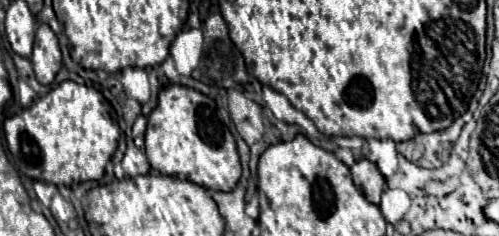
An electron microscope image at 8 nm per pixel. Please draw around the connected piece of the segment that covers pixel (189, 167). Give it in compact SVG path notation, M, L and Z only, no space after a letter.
M168 84L160 90L158 104L148 116L144 140L148 162L160 174L222 192L230 192L242 174L236 142L220 118L220 108L210 96L194 88Z

